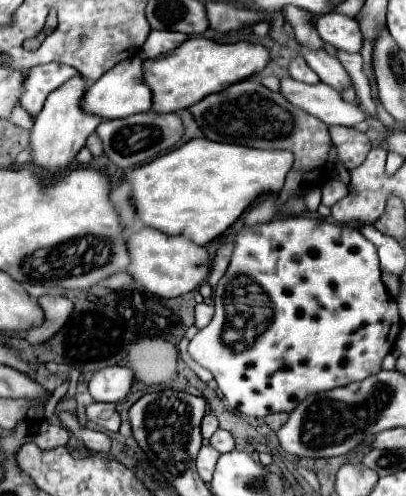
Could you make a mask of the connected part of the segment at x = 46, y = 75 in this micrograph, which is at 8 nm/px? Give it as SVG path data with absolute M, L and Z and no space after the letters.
M56 62L32 68L26 78L26 84L24 84L24 94L20 98L20 106L30 116L38 116L44 106L46 96L74 76L80 76L80 72L76 68L66 66L66 64L56 64Z

